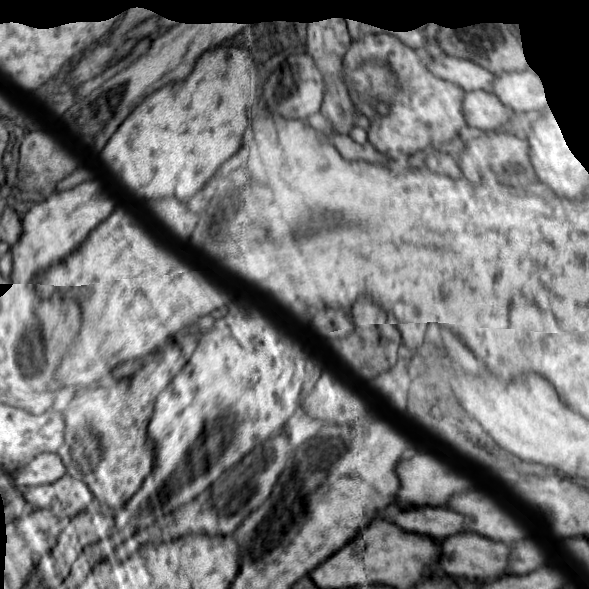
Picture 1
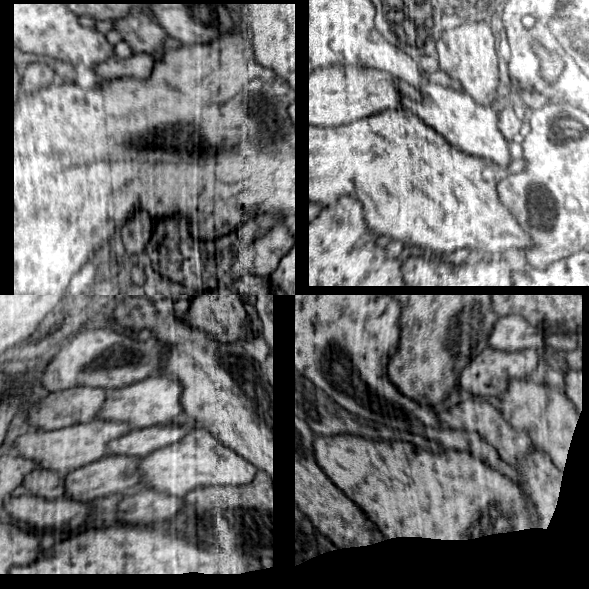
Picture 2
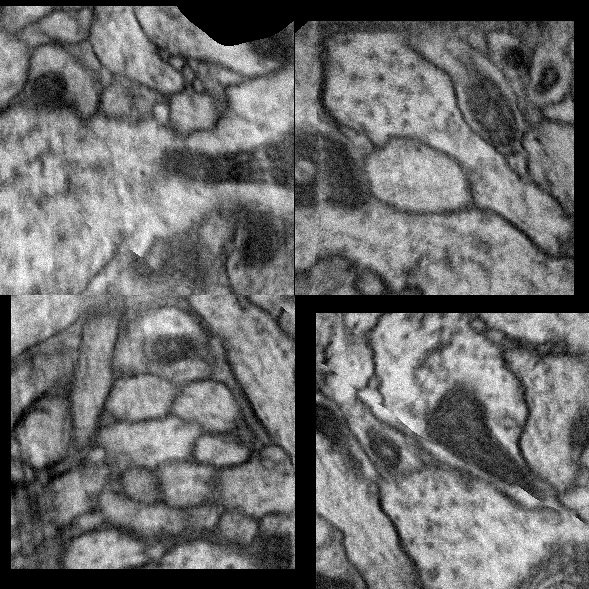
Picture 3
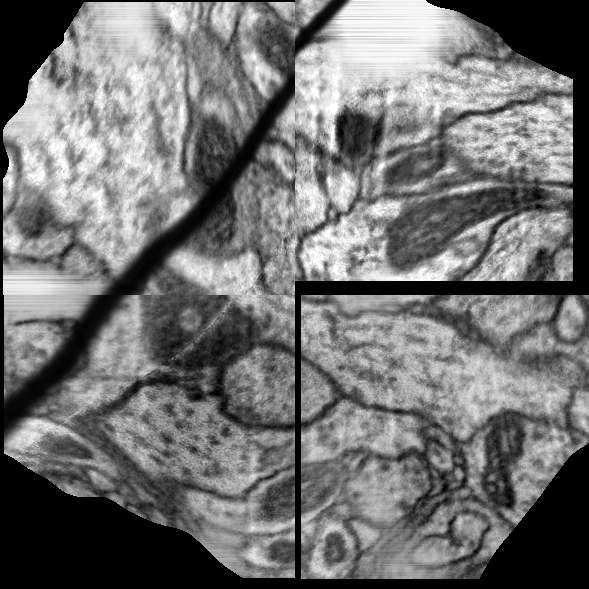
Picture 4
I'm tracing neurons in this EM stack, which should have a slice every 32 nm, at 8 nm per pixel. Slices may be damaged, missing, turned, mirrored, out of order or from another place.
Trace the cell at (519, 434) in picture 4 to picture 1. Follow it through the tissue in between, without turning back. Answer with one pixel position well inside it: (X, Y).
(11, 358)

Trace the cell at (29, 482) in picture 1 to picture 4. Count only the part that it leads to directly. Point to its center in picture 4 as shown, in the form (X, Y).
(570, 317)

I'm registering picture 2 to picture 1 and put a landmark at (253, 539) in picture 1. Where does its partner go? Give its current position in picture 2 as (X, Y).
(302, 440)

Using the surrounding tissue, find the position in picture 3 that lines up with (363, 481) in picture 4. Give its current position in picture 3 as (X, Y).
(537, 154)

